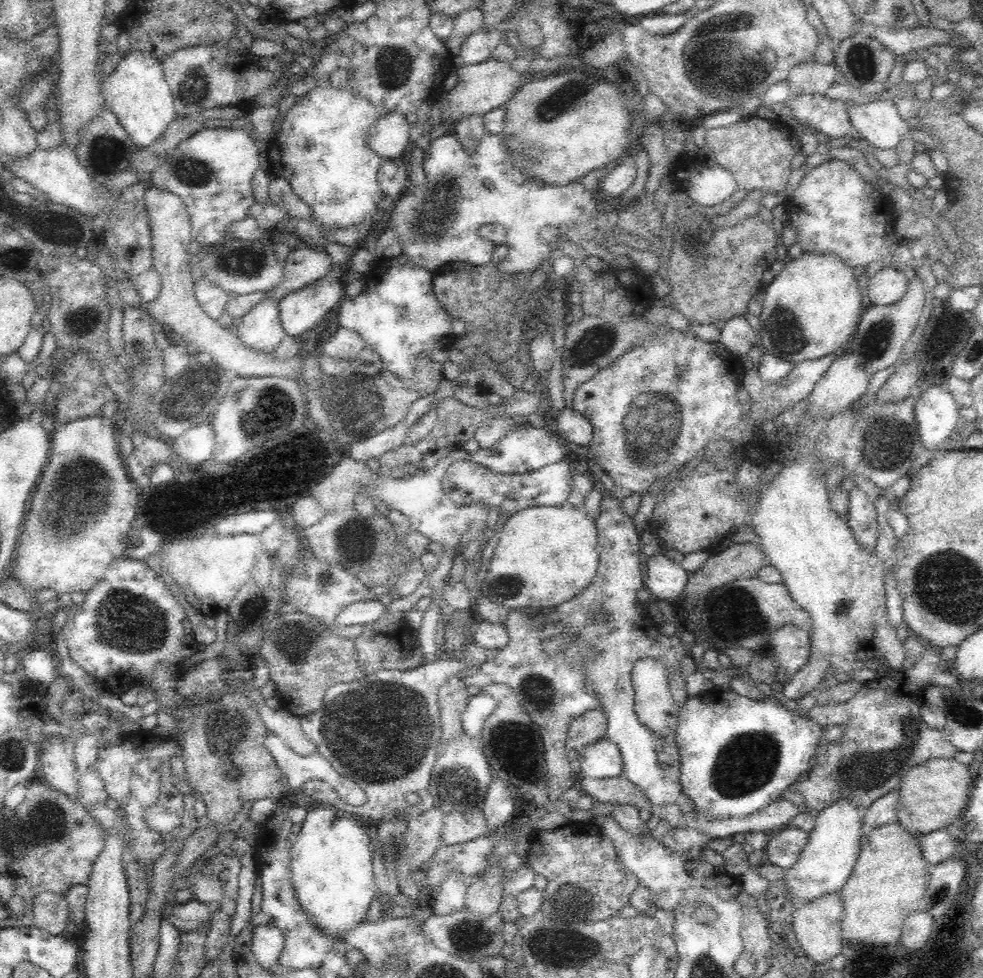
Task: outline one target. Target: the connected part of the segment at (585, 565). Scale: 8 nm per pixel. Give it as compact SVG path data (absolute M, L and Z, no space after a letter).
M536 506L522 510L514 516L506 516L506 524L500 530L500 542L494 548L492 564L488 570L486 580L482 582L482 588L478 590L478 598L488 598L500 606L508 606L512 610L532 610L540 612L558 608L564 602L574 600L578 594L590 588L592 580L596 578L598 566L600 566L600 542L598 542L598 528L596 520L588 518L582 508L570 506Z

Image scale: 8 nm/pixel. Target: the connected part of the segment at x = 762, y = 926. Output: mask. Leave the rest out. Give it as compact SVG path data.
M740 892L738 896L740 906L744 908L744 918L742 918L742 940L746 952L750 952L756 962L764 960L766 956L772 956L772 944L768 938L768 924L766 918L760 910L758 898L750 896L748 892Z

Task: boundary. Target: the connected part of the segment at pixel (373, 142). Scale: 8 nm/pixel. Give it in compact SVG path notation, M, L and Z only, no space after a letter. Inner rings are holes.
M384 114L368 130L368 148L382 160L400 158L410 144L410 124L402 114Z

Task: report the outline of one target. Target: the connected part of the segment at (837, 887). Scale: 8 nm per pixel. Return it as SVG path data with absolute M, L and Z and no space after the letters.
M850 800L834 802L832 806L818 812L814 828L808 834L808 842L800 852L800 858L788 870L784 870L788 896L802 898L806 902L814 902L816 898L824 898L828 894L840 896L856 866L860 854L860 838L864 832L864 812L858 810Z

